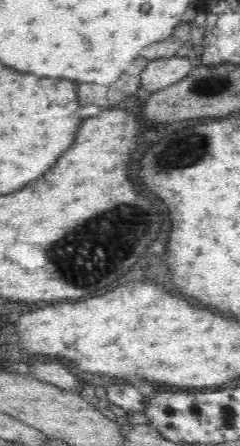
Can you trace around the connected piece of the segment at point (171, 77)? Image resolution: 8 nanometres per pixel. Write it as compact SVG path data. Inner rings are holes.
M175 55L149 61L141 73L141 85L147 91L158 92L187 77L193 66L187 57Z

